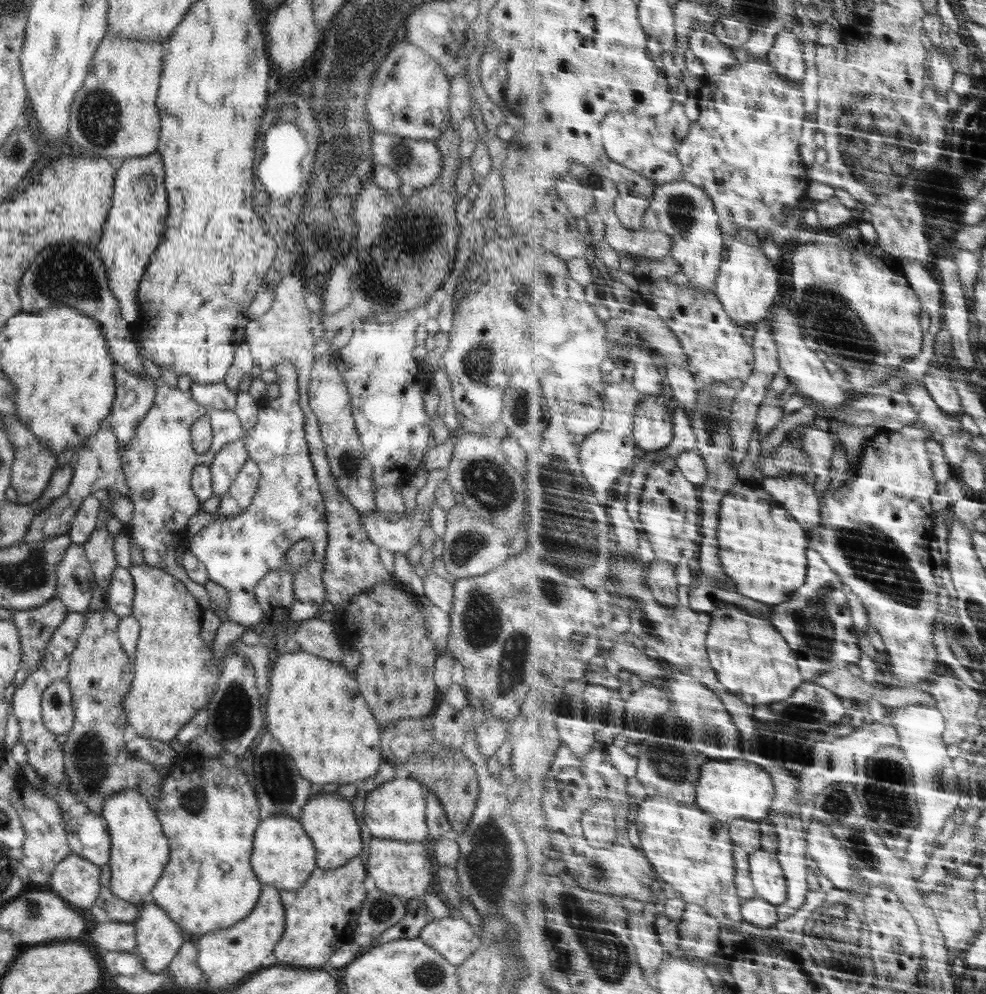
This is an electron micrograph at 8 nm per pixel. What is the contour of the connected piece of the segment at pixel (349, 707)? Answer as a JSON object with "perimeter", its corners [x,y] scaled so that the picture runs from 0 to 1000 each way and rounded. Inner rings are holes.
{"perimeter":[[[281,655],[279,671],[273,682],[273,697],[267,702],[270,708],[270,726],[278,742],[292,755],[298,763],[304,779],[318,787],[318,792],[335,790],[342,792],[349,789],[360,789],[377,783],[383,777],[386,761],[385,736],[375,716],[361,678],[351,672],[346,665],[337,665],[310,655]]]}

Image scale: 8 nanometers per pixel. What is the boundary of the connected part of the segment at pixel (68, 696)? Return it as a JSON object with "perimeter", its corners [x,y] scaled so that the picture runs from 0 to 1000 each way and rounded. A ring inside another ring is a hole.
{"perimeter":[[[67,682],[57,684],[46,692],[42,702],[46,732],[55,739],[70,738],[76,728],[73,693]]]}

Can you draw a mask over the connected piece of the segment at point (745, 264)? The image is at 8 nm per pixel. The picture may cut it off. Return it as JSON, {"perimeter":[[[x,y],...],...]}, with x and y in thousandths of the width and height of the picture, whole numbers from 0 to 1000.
{"perimeter":[[[746,237],[741,244],[734,257],[732,274],[724,293],[733,303],[738,316],[751,329],[756,330],[760,326],[769,328],[778,323],[791,302],[791,267],[781,262],[774,249],[761,247],[755,239]]]}

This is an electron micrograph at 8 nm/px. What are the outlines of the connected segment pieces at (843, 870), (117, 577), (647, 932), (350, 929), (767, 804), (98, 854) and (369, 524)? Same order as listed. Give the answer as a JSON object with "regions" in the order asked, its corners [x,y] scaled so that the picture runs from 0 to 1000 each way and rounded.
{"regions":[[[[828,827],[823,831],[822,837],[818,838],[822,861],[826,861],[832,867],[834,877],[842,881],[850,893],[864,891],[864,863],[860,861],[860,855],[852,847],[852,842],[838,829]]],[[[120,568],[114,576],[114,584],[109,593],[110,611],[122,622],[134,618],[136,587],[129,571]]],[[[667,920],[641,922],[641,946],[645,946],[645,952],[649,954],[649,970],[657,978],[656,982],[663,982],[669,966],[675,962],[665,936],[665,926]]],[[[360,862],[339,874],[322,871],[304,894],[283,896],[288,910],[288,940],[277,956],[280,971],[300,975],[333,974],[333,965],[342,953],[358,946],[372,900],[369,894],[371,881],[373,878],[367,863]]],[[[721,764],[713,771],[712,782],[708,791],[708,810],[734,827],[741,828],[748,824],[773,826],[782,819],[786,811],[787,791],[783,779],[771,769],[758,764],[744,767]]],[[[99,817],[67,824],[67,843],[72,858],[99,871],[111,868],[113,851],[108,824]]],[[[428,509],[420,511],[420,519],[408,519],[402,525],[392,522],[389,515],[379,512],[366,519],[366,527],[373,541],[383,551],[391,551],[399,557],[412,557],[426,545],[426,534],[431,529],[431,524],[436,521],[436,511]]]]}

